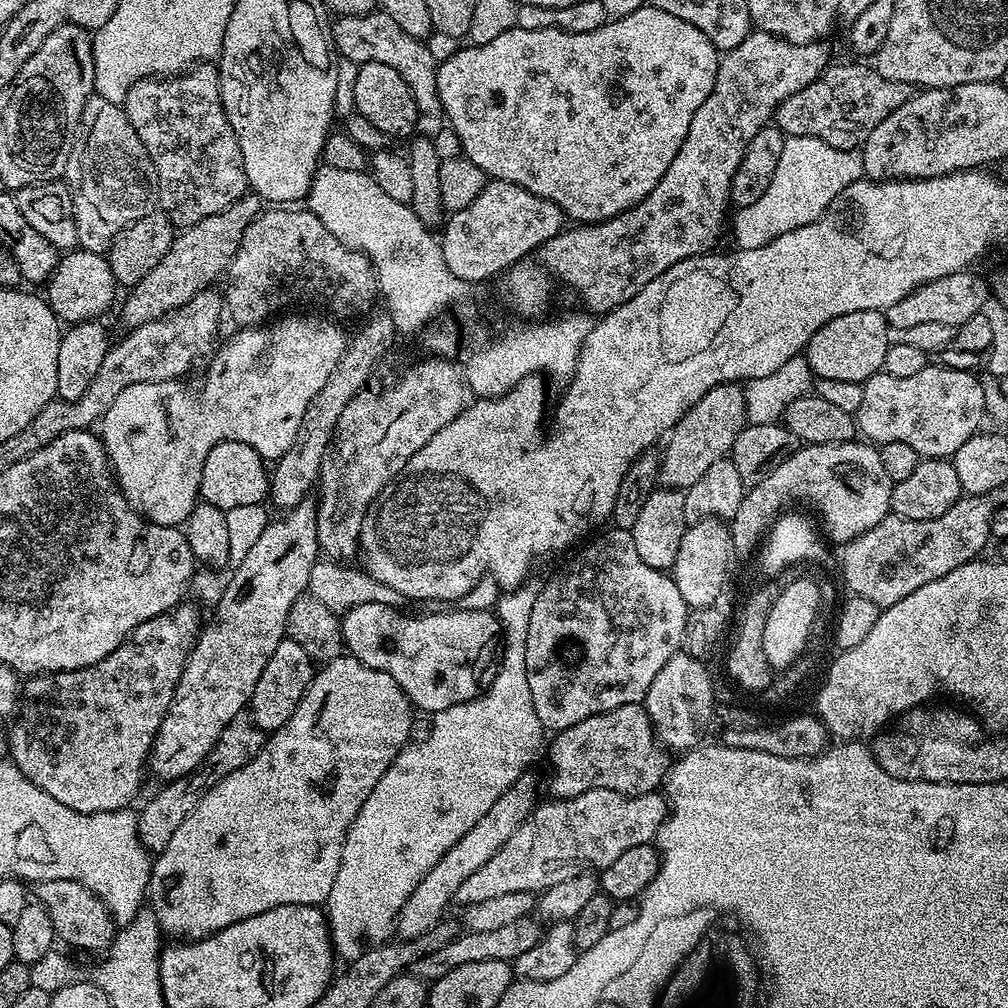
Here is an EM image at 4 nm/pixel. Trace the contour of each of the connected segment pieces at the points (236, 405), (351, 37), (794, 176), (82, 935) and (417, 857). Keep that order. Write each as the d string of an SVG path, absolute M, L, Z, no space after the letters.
M288 314L280 318L285 318L285 320L277 319L275 322L265 323L263 326L236 330L229 344L221 343L215 349L214 355L211 357L211 360L213 359L212 365L209 366L208 373L205 374L204 381L201 382L200 389L197 392L192 388L187 388L184 382L180 380L163 380L162 382L142 382L134 386L126 386L126 390L122 390L122 394L118 394L118 398L114 398L110 410L106 410L103 420L99 421L98 435L104 441L108 462L120 492L128 499L128 505L136 512L139 512L145 520L149 520L152 524L161 524L167 528L183 525L188 515L194 510L194 506L198 503L200 483L202 482L202 466L204 465L206 454L210 454L210 450L214 450L214 446L218 442L223 440L246 442L259 456L263 456L265 461L268 462L278 461L280 457L290 450L294 443L294 438L297 437L298 428L302 425L302 420L306 415L307 407L310 406L310 402L314 401L314 396L323 389L326 380L334 374L335 367L338 366L338 362L349 343L349 337L344 336L343 330L338 325L331 324L328 320L319 320L316 316L296 315L300 314Z
M373 10L365 16L341 16L332 24L332 39L337 53L345 60L353 60L357 66L370 62L382 62L382 66L394 66L402 74L402 82L410 86L416 109L420 115L418 128L421 133L431 134L445 127L444 107L438 98L438 61L430 54L423 39L410 37L383 10Z
M787 137L782 146L782 158L778 158L778 166L774 166L774 178L770 178L770 186L766 186L762 198L758 198L758 202L750 202L750 206L745 208L736 208L731 217L730 232L732 228L735 247L758 250L774 238L798 230L798 226L819 220L830 202L834 202L846 186L863 176L864 158L859 151L835 148L822 142L822 138Z
M42 880L35 885L35 903L41 904L50 914L50 922L56 931L56 939L62 945L69 944L72 948L81 948L84 952L100 952L111 949L118 931L118 925L108 913L104 903L86 886L69 880Z
M525 582L518 588L505 591L499 597L494 611L500 617L500 623L504 627L502 632L504 645L502 648L502 659L499 661L496 676L492 679L491 684L479 696L475 696L475 698L468 700L465 704L450 706L438 713L440 725L425 740L420 740L417 744L412 742L404 747L396 755L394 762L386 770L386 774L382 774L378 786L374 786L374 790L370 790L366 802L358 810L358 814L346 834L346 842L342 850L342 862L338 866L338 878L334 878L334 886L330 890L326 901L326 915L329 927L334 924L388 924L388 920L395 923L402 906L406 902L406 898L410 898L414 886L418 886L418 882L422 882L422 878L426 878L428 871L446 854L446 850L450 850L450 846L454 846L454 842L458 842L470 830L470 826L474 826L474 822L478 822L478 818L482 818L482 814L486 814L486 810L490 810L490 806L494 806L494 802L498 802L498 798L502 798L502 794L506 794L506 790L531 765L528 763L531 762L532 755L535 754L536 747L540 744L540 735L545 735L546 732L546 729L540 724L538 714L534 710L534 698L530 698L530 682L526 682L526 634L528 633L528 623L530 622L530 610L536 601L537 591L537 585L534 586L532 582Z

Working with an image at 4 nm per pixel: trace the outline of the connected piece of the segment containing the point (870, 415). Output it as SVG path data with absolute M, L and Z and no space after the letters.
M929 366L911 378L890 378L890 374L881 370L864 381L863 385L862 406L858 406L854 419L859 435L877 446L886 442L906 442L906 446L914 446L914 450L918 450L921 458L950 458L962 442L981 431L983 424L980 423L986 420L982 386L972 372Z

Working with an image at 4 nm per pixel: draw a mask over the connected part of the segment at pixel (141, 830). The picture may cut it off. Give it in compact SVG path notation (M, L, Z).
M243 710L226 726L222 735L218 737L217 744L190 775L180 776L167 786L161 787L164 789L144 809L139 809L136 821L140 841L144 843L144 847L148 849L149 853L159 854L166 846L166 842L170 842L170 838L174 838L174 830L178 830L178 826L182 826L182 822L194 810L194 806L198 806L198 802L202 802L206 793L215 784L222 782L222 778L226 778L226 774L234 774L234 770L246 766L246 762L254 759L264 749L265 739L264 729L259 728L253 722L251 715Z

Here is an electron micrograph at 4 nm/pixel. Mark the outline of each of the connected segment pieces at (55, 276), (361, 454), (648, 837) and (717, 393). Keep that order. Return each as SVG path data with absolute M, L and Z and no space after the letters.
M68 250L56 261L56 269L46 281L46 299L54 314L65 325L103 317L103 312L116 300L118 285L108 265L107 255L83 250Z
M428 358L432 360L420 360L413 368L408 368L396 381L393 382L389 388L384 388L381 392L371 392L371 390L365 390L360 392L349 405L342 411L342 416L338 418L337 428L335 431L334 439L334 454L336 450L336 456L334 454L329 455L323 463L323 467L320 470L320 478L318 481L318 499L316 500L316 512L317 512L317 536L320 543L320 551L326 557L333 556L336 562L344 562L347 556L357 555L358 552L358 537L360 534L360 527L364 521L364 517L368 515L368 508L376 497L379 496L380 491L388 484L391 484L397 476L401 475L407 469L409 462L412 460L414 454L418 454L418 450L422 450L422 446L426 446L426 442L430 442L430 438L434 438L434 434L438 434L438 430L442 430L442 426L446 426L450 422L454 422L454 418L458 418L458 414L466 406L466 399L464 400L464 392L466 393L466 381L462 375L459 367L455 368L452 365L453 361L448 358Z
M595 788L565 800L548 798L545 804L537 803L532 815L506 838L506 846L486 866L474 870L458 886L455 903L477 904L517 890L539 894L579 872L606 868L630 847L653 843L669 811L667 799L659 791L627 796Z
M739 383L719 384L714 386L690 410L684 412L684 417L672 427L666 437L664 452L659 453L660 471L658 480L665 488L686 490L714 466L714 462L725 459L734 446L734 438L743 430L746 423L742 388Z

